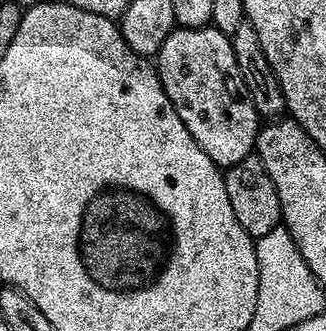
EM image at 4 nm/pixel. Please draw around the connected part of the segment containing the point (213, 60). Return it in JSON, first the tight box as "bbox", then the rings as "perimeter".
{"bbox":[156,25,260,168],"perimeter":[[[212,25],[175,28],[158,52],[156,68],[181,122],[219,168],[230,168],[251,156],[257,146],[260,118],[227,34]]]}

